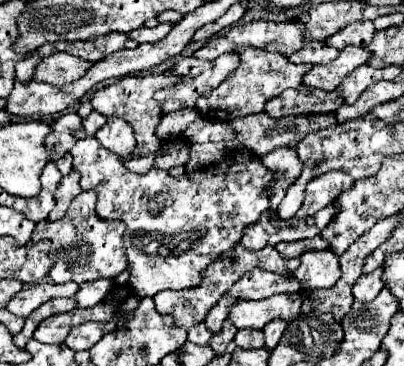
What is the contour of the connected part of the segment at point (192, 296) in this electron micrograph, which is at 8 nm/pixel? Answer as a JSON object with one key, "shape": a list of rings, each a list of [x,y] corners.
{"shape":[[[242,244],[234,246],[234,250],[228,250],[222,258],[218,258],[218,262],[210,264],[204,272],[202,272],[202,284],[194,290],[162,290],[154,296],[154,302],[156,302],[156,310],[160,314],[170,314],[174,318],[174,326],[178,328],[184,328],[188,330],[190,326],[196,326],[200,322],[204,322],[206,314],[210,312],[210,308],[218,303],[218,300],[222,298],[225,292],[227,292],[232,284],[242,276],[246,274],[248,270],[254,270],[254,268],[262,268],[262,270],[270,270],[274,274],[292,274],[300,264],[300,258],[292,258],[292,260],[286,260],[278,254],[278,250],[274,246],[266,246],[262,250],[256,250],[256,252],[250,252],[246,250]]]}

